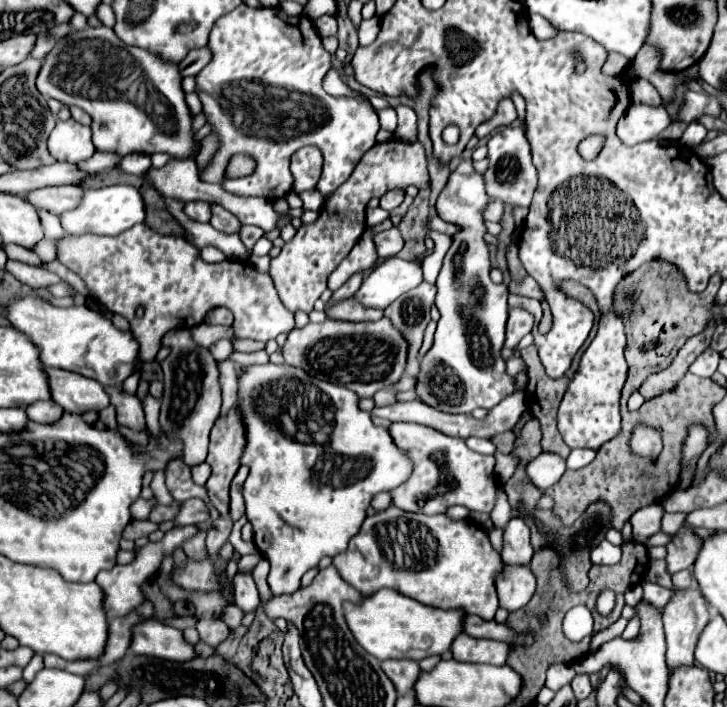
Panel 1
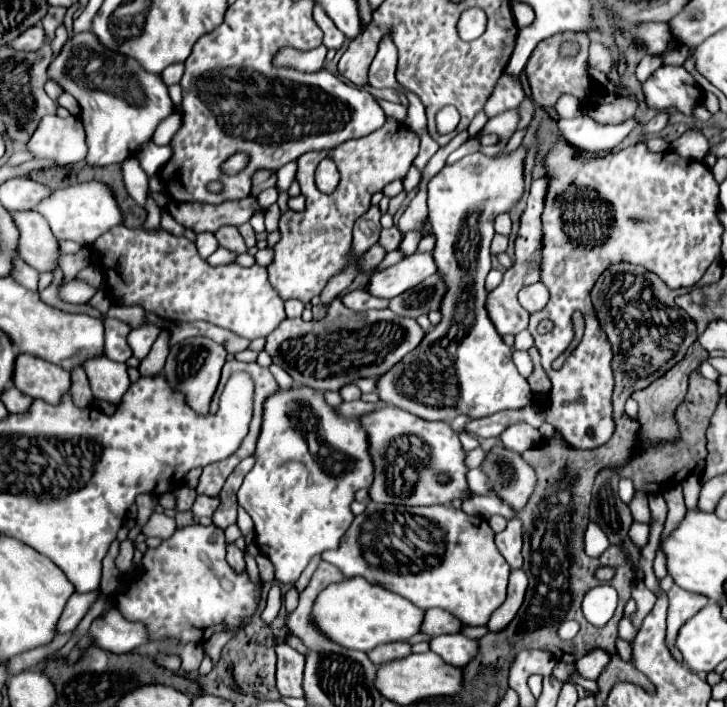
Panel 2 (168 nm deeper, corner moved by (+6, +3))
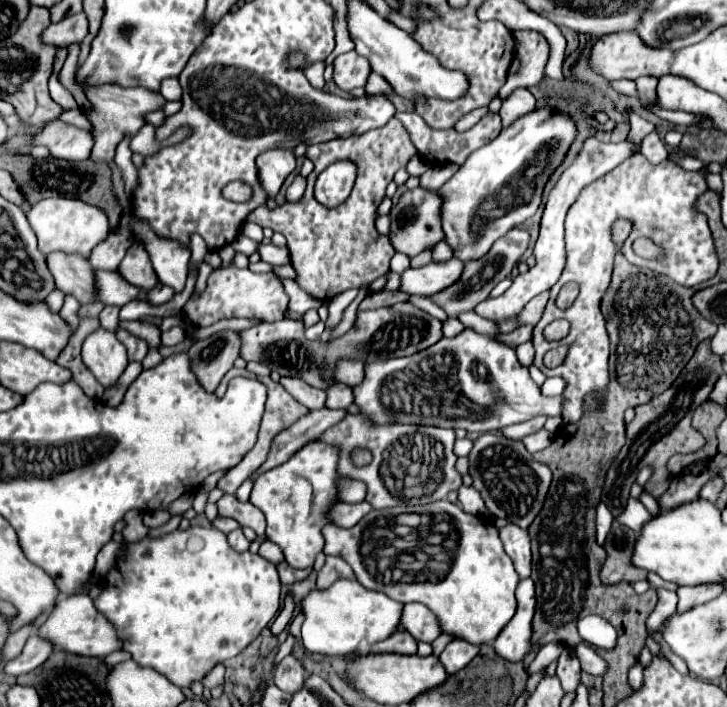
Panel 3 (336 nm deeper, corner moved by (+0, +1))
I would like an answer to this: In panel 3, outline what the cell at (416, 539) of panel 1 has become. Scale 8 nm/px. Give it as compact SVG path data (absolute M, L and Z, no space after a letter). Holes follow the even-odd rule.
M447 499L427 505L399 505L383 511L369 511L355 527L343 529L337 525L323 527L325 555L341 555L355 571L357 581L373 591L381 591L399 603L423 603L439 619L441 633L465 639L473 645L491 645L503 627L513 619L517 601L515 589L519 575L511 559L503 551L497 527L485 517L465 513L459 505ZM419 515L417 525L409 525L409 517Z

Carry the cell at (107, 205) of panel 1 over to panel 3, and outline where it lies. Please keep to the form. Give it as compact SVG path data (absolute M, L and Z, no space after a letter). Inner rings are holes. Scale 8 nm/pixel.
M65 197L41 199L27 211L27 219L33 225L39 239L39 247L45 255L49 255L51 251L63 251L89 257L91 249L99 241L103 241L109 233L107 215L97 207L91 207L79 199L65 199Z

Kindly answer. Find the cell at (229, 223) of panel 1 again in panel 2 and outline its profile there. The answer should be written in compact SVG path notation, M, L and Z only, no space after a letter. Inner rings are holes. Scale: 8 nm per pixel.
M223 225L221 229L217 229L215 237L217 237L219 245L225 247L225 249L231 249L231 251L235 251L235 253L245 253L245 251L247 251L241 233L239 233L237 227L233 227L233 225Z

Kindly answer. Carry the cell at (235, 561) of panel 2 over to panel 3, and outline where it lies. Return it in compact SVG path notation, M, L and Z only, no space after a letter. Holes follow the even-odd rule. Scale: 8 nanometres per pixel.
M241 529L231 531L231 533L227 535L227 539L229 539L229 545L231 545L235 551L247 551L247 549L249 549L249 541L247 541L247 537L243 535Z

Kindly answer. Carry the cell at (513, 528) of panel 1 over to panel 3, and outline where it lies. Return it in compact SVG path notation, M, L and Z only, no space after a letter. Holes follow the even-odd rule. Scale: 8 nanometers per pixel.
M503 525L499 529L503 549L511 557L515 571L519 573L521 579L527 579L531 575L531 543L529 543L529 533L517 525Z

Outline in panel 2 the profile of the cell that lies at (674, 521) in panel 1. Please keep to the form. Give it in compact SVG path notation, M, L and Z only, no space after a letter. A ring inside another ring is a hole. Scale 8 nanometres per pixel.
M687 477L683 481L683 495L685 495L685 507L687 511L693 511L697 507L697 499L699 499L699 479L697 477Z

